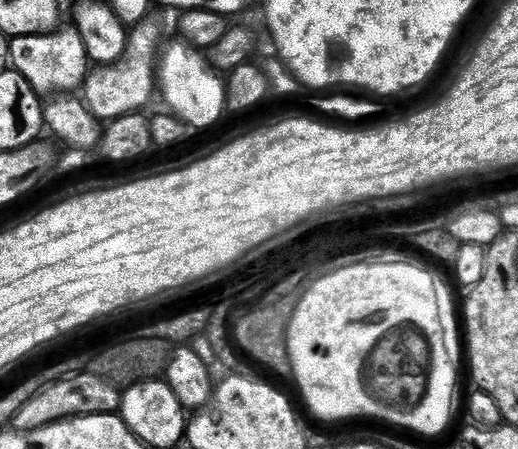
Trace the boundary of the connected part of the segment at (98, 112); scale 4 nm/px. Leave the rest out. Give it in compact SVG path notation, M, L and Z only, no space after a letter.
M147 18L141 24L133 25L126 41L126 49L119 60L114 64L95 67L87 75L86 83L80 89L80 96L97 121L119 120L121 116L137 113L149 102L154 86L156 92L156 65L160 60L158 43L161 40L161 26L154 18Z

